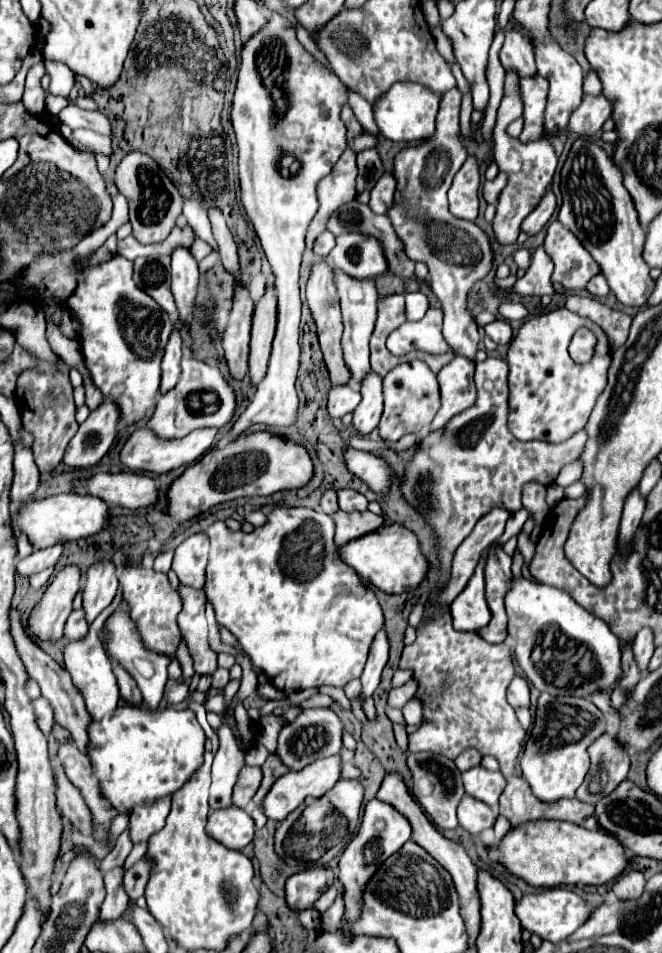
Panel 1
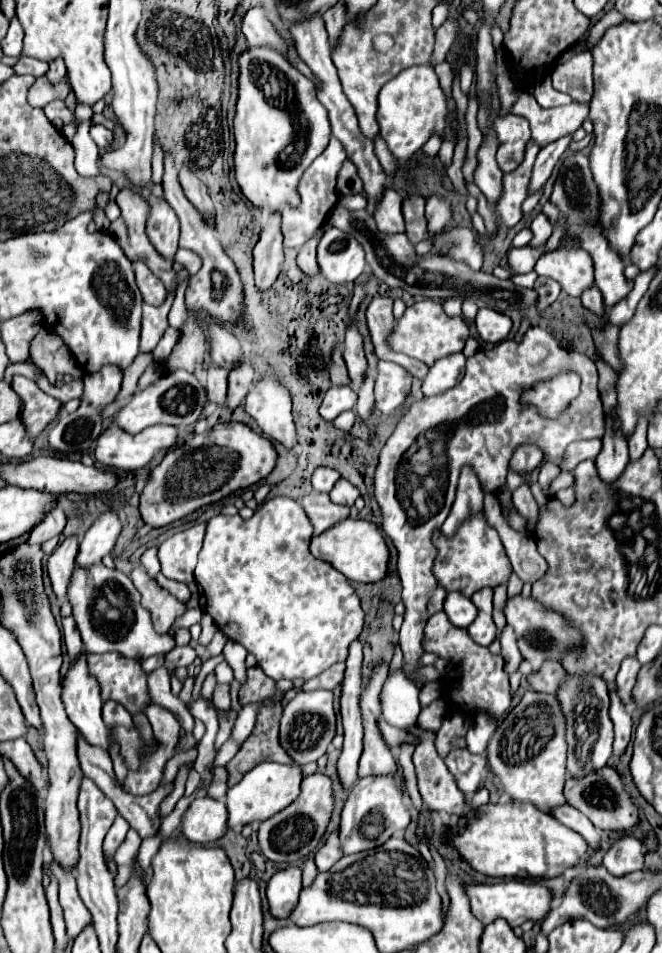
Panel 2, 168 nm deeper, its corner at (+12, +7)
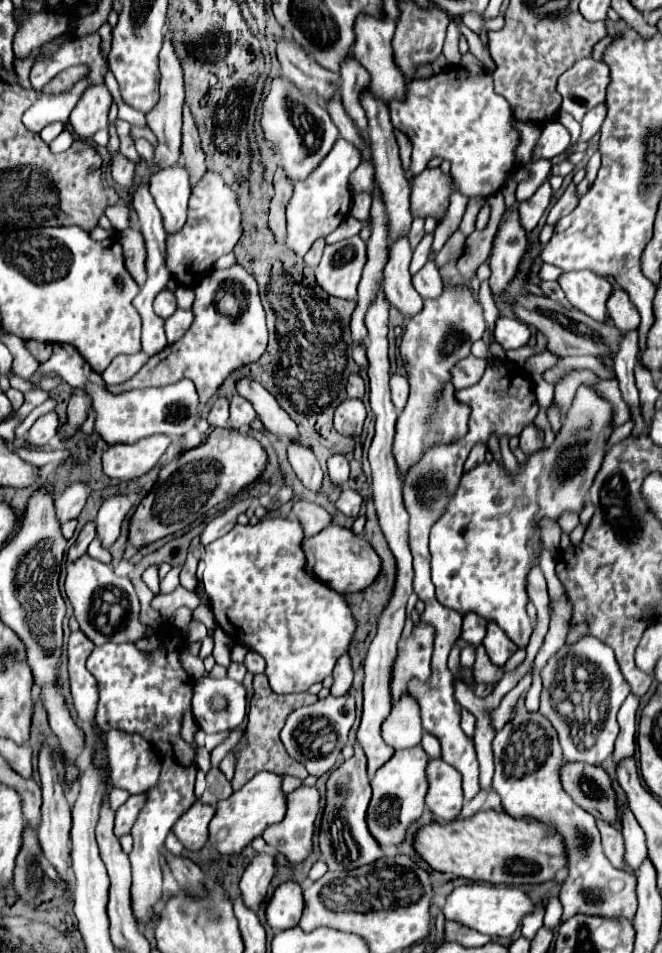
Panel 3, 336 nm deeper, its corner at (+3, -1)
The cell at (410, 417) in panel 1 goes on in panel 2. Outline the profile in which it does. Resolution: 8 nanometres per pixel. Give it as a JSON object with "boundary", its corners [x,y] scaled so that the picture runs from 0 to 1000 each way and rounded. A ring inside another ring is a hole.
{"boundary":[[[573,380],[566,399],[566,428],[579,437],[600,432],[621,413],[624,395],[597,380]]]}

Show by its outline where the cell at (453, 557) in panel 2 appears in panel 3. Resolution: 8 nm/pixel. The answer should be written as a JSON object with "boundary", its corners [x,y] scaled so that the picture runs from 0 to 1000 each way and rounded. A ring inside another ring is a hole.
{"boundary":[[[879,403],[849,441],[849,449],[840,455],[837,464],[798,476],[795,485],[782,487],[779,495],[770,495],[764,489],[743,483],[728,485],[698,497],[695,508],[683,518],[671,539],[659,546],[650,558],[653,613],[659,617],[659,627],[668,636],[692,640],[695,646],[719,642],[737,653],[749,653],[779,678],[798,676],[798,669],[804,665],[804,653],[795,644],[795,604],[801,596],[816,590],[816,546],[828,544],[834,548],[843,548],[852,537],[879,537],[888,525],[888,514],[909,489],[915,464],[924,451],[924,424],[915,422],[915,418],[909,418],[897,407]]]}

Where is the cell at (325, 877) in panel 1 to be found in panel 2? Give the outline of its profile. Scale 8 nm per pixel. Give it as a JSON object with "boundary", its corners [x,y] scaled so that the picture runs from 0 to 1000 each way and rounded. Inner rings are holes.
{"boundary":[[[437,909],[415,915],[403,928],[403,944],[409,959],[415,963],[434,963],[449,951],[455,932],[455,911]]]}

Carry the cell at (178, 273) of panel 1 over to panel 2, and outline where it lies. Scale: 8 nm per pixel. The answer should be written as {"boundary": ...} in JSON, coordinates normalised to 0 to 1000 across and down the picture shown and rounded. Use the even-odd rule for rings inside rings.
{"boundary":[[[228,208],[228,225],[222,231],[222,248],[234,262],[255,275],[264,275],[270,233],[261,218],[246,208]]]}

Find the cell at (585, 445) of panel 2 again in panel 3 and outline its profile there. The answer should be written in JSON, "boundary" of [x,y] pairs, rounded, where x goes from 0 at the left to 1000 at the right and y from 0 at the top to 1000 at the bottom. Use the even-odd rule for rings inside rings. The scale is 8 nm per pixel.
{"boundary":[[[949,441],[949,443],[943,443],[943,445],[937,445],[937,447],[931,447],[927,449],[927,453],[924,453],[924,458],[921,458],[921,464],[918,464],[918,468],[921,466],[927,466],[927,464],[937,464],[940,460],[946,460],[958,449],[955,449],[955,441]]]}

